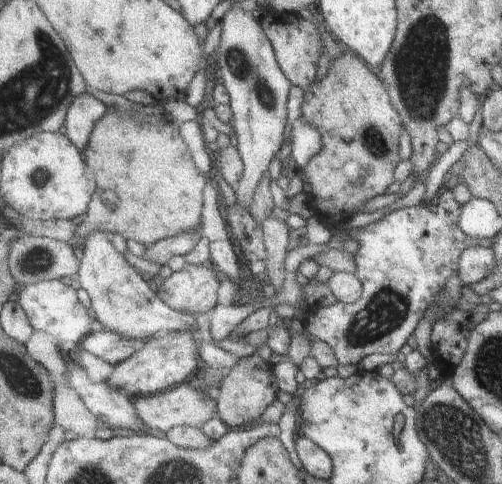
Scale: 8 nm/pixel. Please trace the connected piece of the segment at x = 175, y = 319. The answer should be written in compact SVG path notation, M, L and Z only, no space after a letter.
M101 230L90 232L83 243L84 255L80 259L78 277L81 287L88 293L91 299L91 307L96 311L99 326L104 325L107 329L129 336L130 338L153 337L170 332L193 332L197 333L197 321L192 314L173 309L164 301L161 301L158 293L150 283L141 275L136 267L128 261L127 257L115 249L110 241L110 235Z

